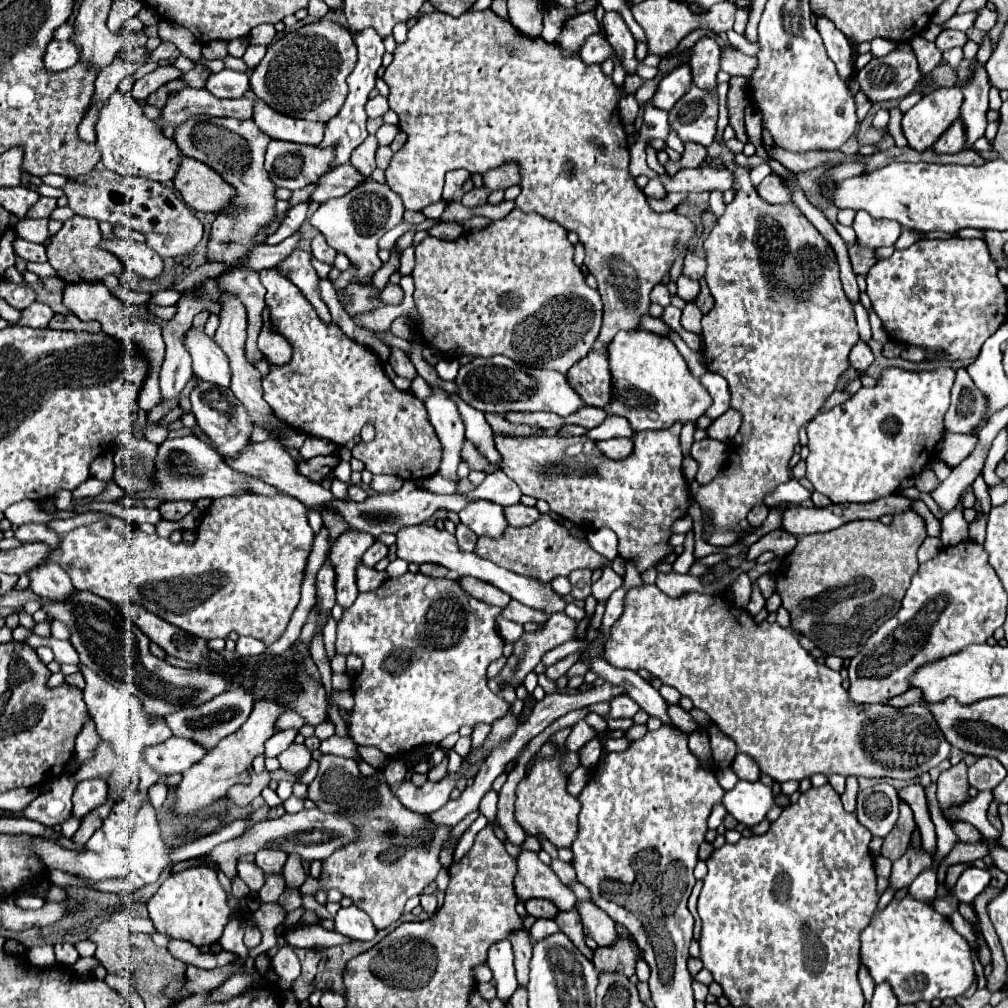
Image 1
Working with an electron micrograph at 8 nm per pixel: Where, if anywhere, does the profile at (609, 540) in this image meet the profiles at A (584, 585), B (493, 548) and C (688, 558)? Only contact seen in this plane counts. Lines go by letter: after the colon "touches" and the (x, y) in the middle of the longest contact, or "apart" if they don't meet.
A: apart
B: touches (595, 550)
C: apart

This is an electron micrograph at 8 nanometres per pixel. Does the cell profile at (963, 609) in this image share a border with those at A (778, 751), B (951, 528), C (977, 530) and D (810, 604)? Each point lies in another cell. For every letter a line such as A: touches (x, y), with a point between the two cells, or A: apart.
A: touches (861, 704)
B: touches (955, 544)
C: touches (975, 542)
D: touches (899, 605)

